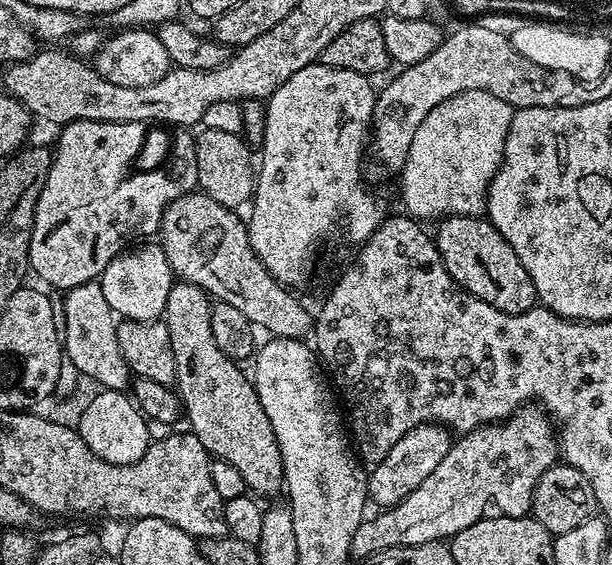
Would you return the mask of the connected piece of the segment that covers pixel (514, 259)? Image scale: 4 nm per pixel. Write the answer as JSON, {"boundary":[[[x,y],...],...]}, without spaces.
{"boundary":[[[449,215],[439,220],[440,228],[434,231],[434,240],[446,273],[457,285],[474,297],[494,305],[507,315],[521,315],[537,306],[536,290],[530,281],[530,273],[518,261],[518,253],[494,229],[487,218],[475,215]]]}

